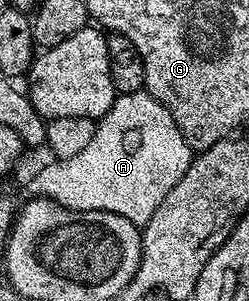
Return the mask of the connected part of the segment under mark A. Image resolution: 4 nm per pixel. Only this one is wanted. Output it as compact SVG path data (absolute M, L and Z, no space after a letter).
M120 93L116 96L109 111L98 118L93 139L73 159L51 159L48 165L31 181L32 194L47 197L58 197L64 204L70 205L74 212L105 211L106 213L122 213L140 227L147 225L157 211L161 199L173 191L177 179L185 175L191 166L193 150L183 133L183 129L173 119L173 115L151 93Z

